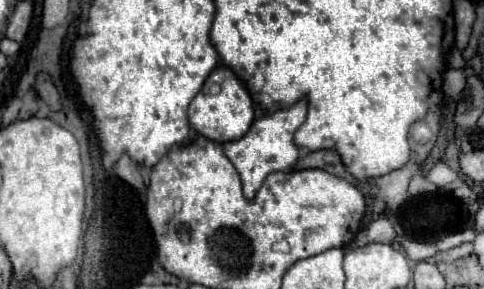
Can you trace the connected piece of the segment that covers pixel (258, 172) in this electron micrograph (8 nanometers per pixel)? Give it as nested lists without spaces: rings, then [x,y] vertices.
[[[303,98],[303,100],[299,100],[297,104],[293,104],[293,106],[285,108],[285,110],[277,110],[273,114],[265,114],[265,116],[257,118],[251,124],[251,128],[249,128],[249,132],[245,136],[241,136],[239,140],[223,144],[225,156],[231,160],[231,164],[235,166],[235,170],[241,176],[243,194],[247,196],[247,200],[255,198],[255,194],[261,188],[263,180],[271,172],[291,170],[295,166],[299,148],[293,144],[293,134],[305,122],[305,116],[307,116],[307,100]]]

